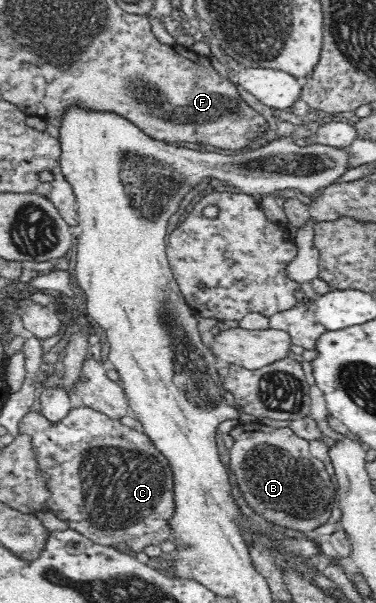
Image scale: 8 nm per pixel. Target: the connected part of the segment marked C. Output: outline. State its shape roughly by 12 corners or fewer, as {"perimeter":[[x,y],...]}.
{"perimeter":[[88,407],[30,436],[47,510],[100,545],[172,539],[167,459]]}

